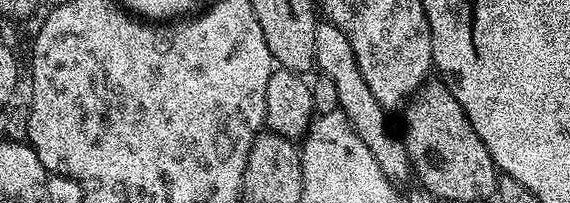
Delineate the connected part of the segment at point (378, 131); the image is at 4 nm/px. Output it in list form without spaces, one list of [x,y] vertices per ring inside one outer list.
[[[323,19],[315,26],[315,63],[318,72],[324,77],[333,79],[337,86],[337,103],[343,114],[349,119],[353,131],[373,151],[373,159],[377,159],[377,167],[385,171],[385,175],[392,183],[412,180],[413,170],[407,149],[403,146],[402,136],[391,134],[387,126],[388,114],[373,99],[373,91],[369,91],[369,83],[365,83],[365,75],[361,75],[361,67],[357,67],[357,57],[353,55],[353,47],[349,47],[349,39],[343,31],[332,25],[330,21]]]

